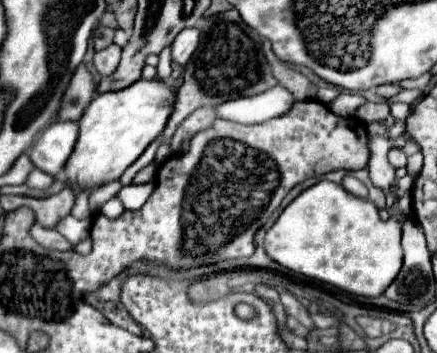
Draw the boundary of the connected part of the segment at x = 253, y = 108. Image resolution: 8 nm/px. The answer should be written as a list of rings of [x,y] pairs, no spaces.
[[[273,86],[259,96],[227,100],[213,108],[219,118],[239,124],[259,124],[279,114],[285,114],[291,108],[291,102],[295,102],[291,92],[287,92],[283,86]]]

